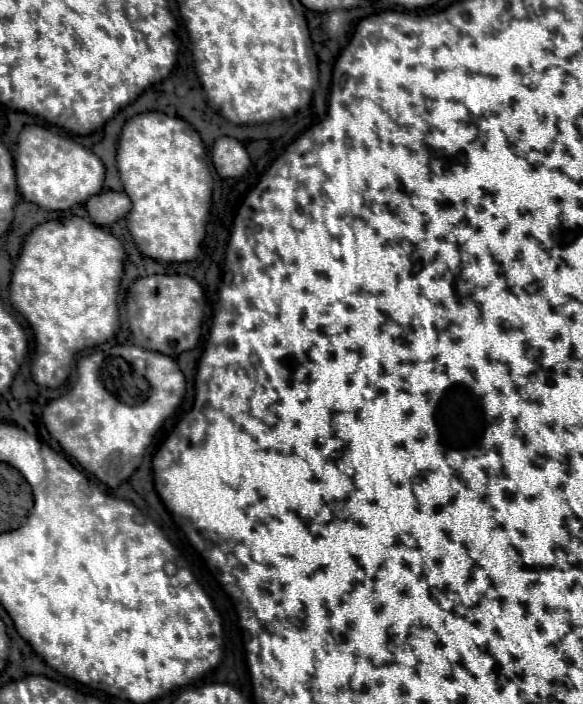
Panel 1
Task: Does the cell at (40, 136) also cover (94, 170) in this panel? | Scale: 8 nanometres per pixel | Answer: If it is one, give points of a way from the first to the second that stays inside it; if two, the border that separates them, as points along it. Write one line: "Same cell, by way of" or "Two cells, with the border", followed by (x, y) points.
Same cell, by way of (94, 165)

